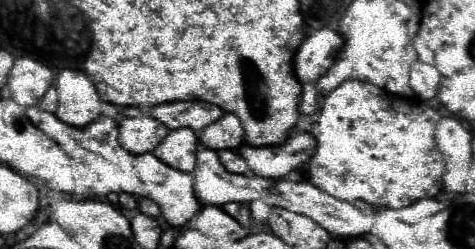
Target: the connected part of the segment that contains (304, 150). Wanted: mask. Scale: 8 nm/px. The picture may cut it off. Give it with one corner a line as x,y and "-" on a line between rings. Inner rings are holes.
293,133
277,145
253,147
241,145
239,153
247,159
249,169
265,179
275,179
281,169
285,175
301,167
315,151
315,139
311,133

